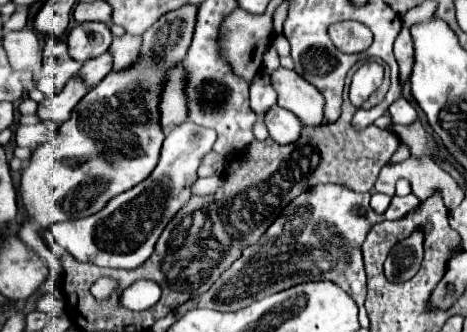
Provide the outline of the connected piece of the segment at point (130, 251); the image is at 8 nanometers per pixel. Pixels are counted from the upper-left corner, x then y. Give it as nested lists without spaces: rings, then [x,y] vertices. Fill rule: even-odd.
[[[189,121],[175,127],[163,141],[157,167],[141,185],[113,197],[99,213],[91,217],[51,225],[55,241],[81,263],[95,263],[113,269],[141,267],[151,257],[165,225],[191,197],[191,183],[197,179],[195,171],[201,157],[213,149],[215,139],[215,129],[205,129]]]

